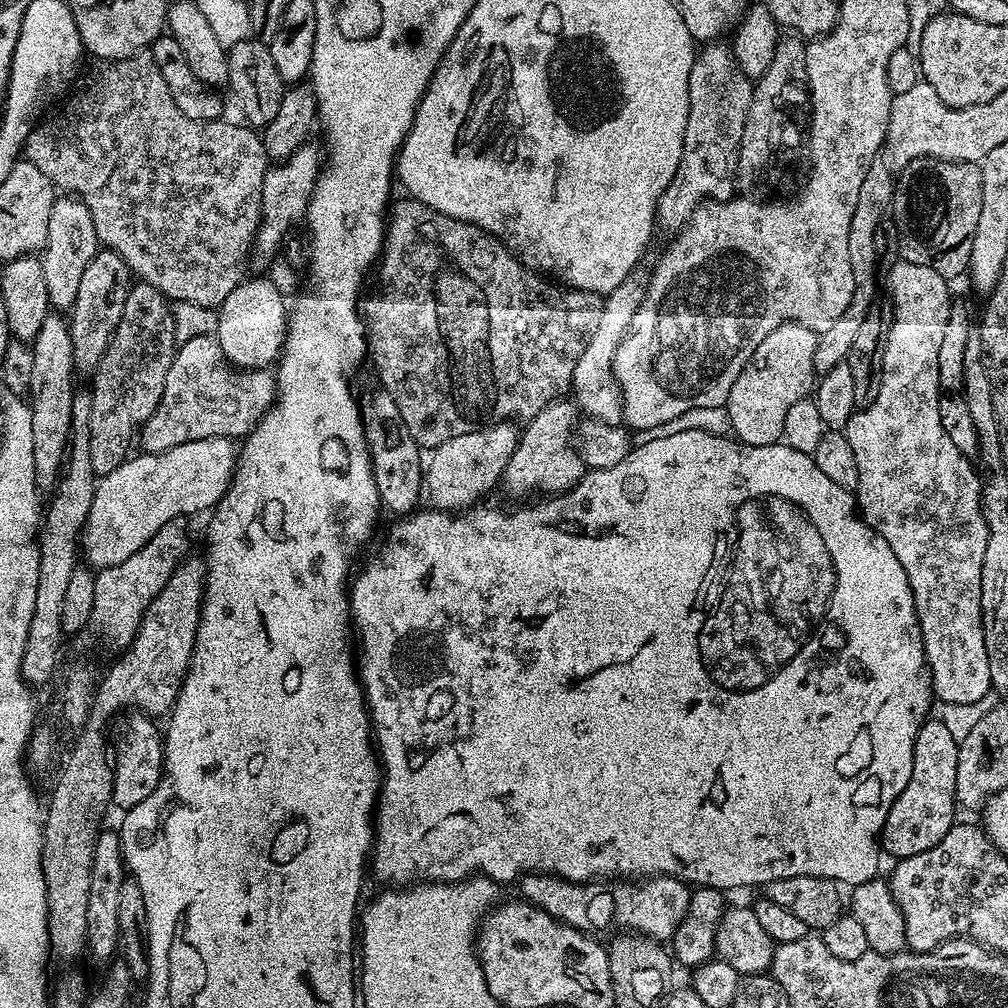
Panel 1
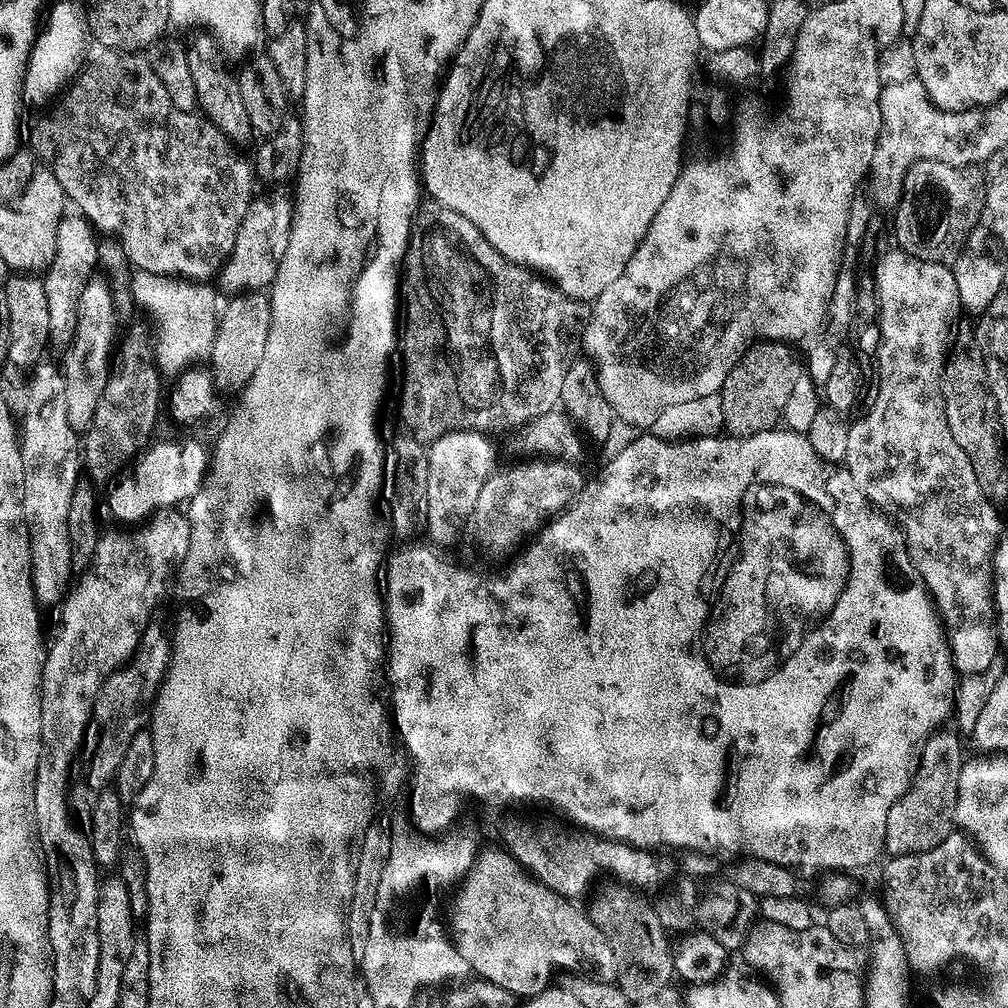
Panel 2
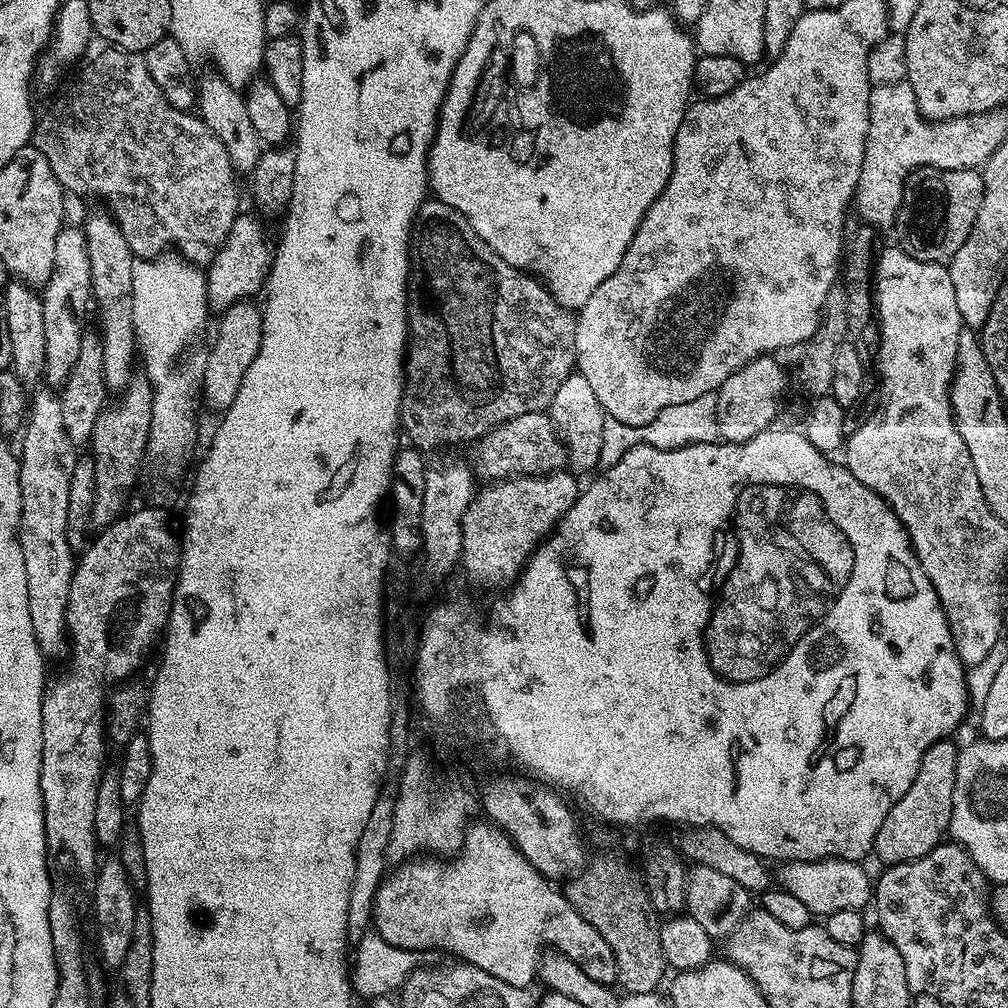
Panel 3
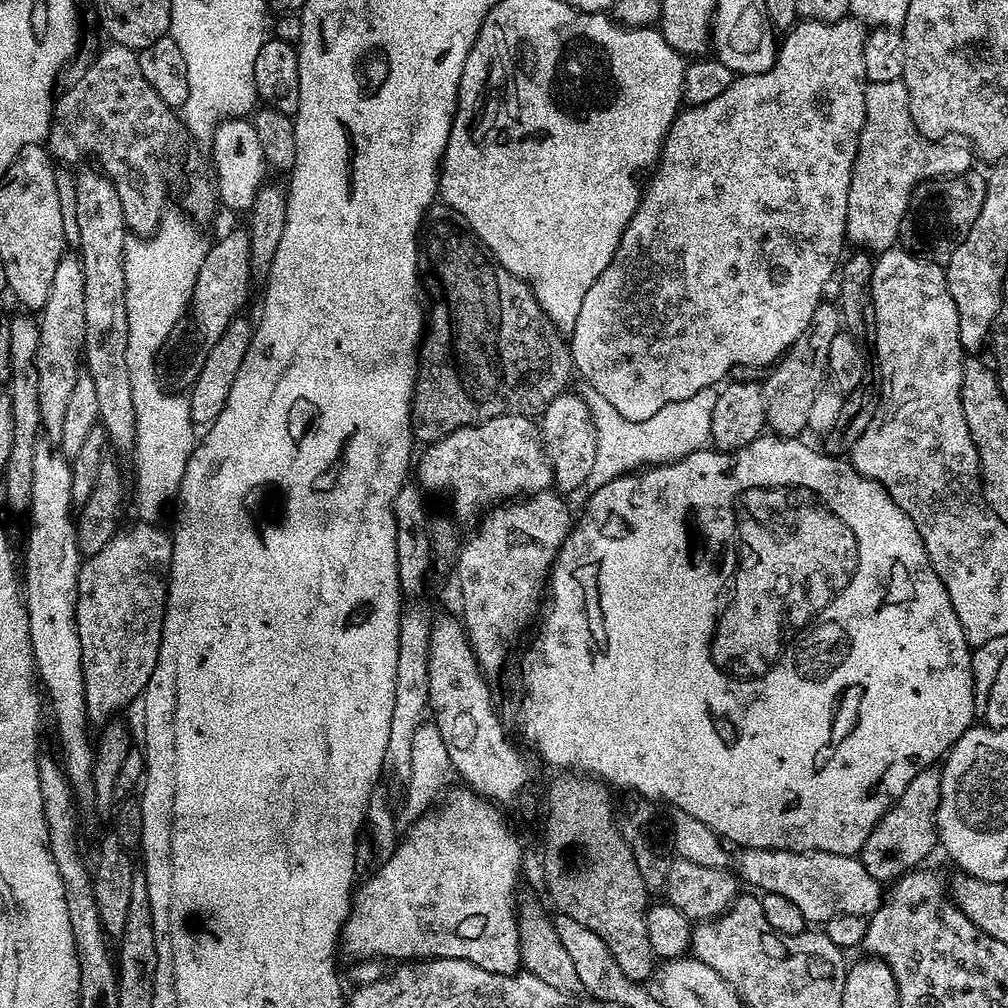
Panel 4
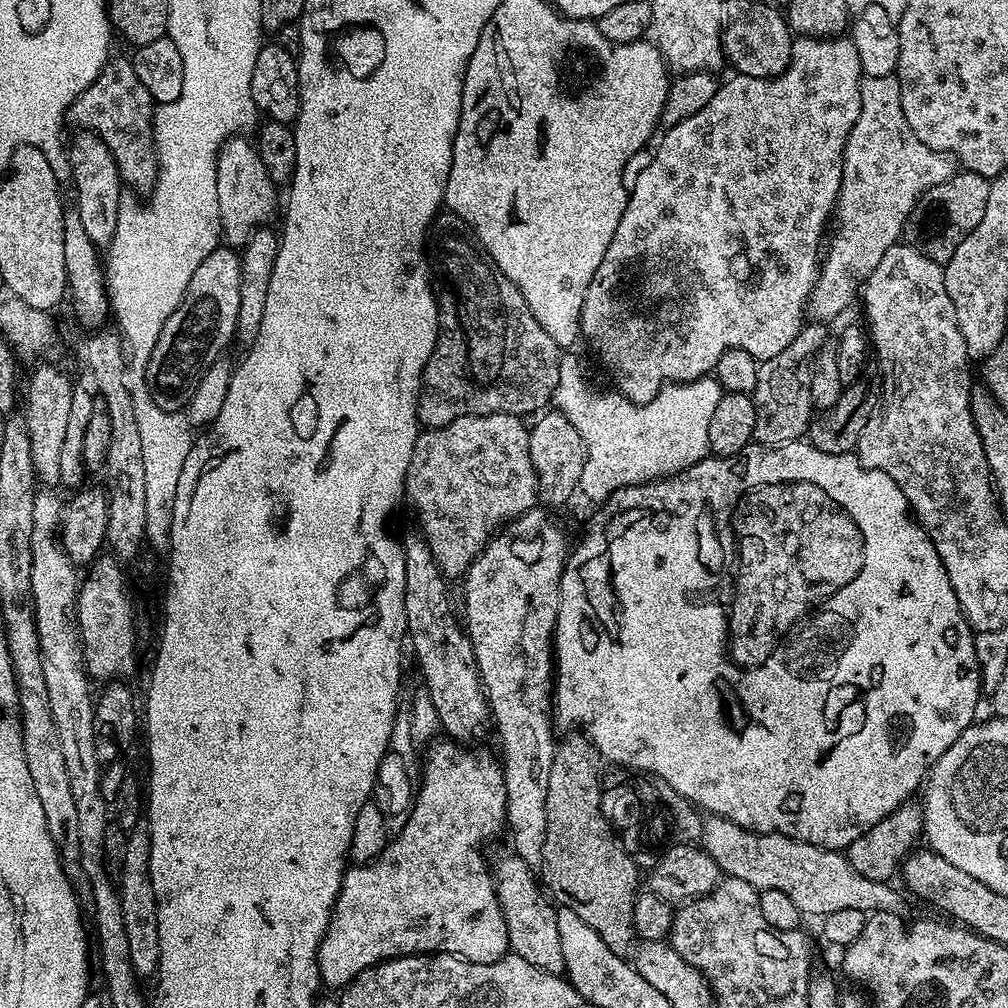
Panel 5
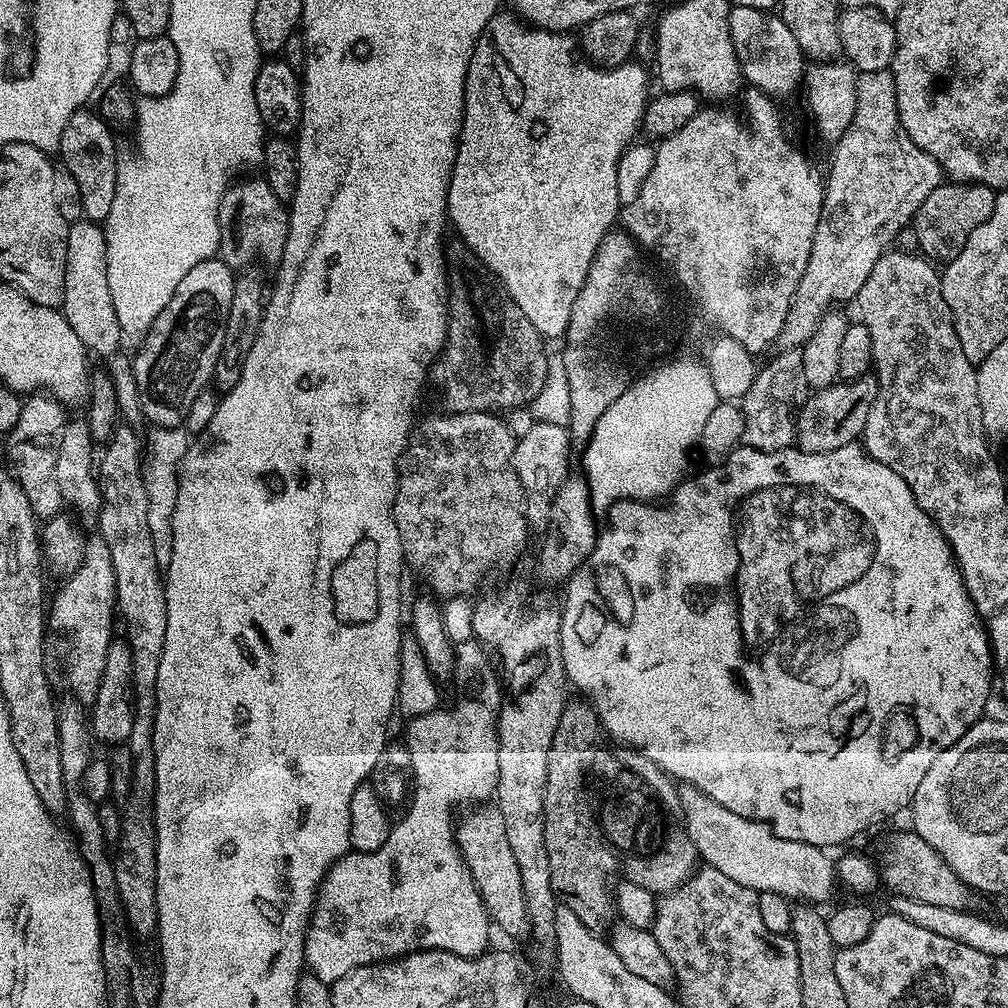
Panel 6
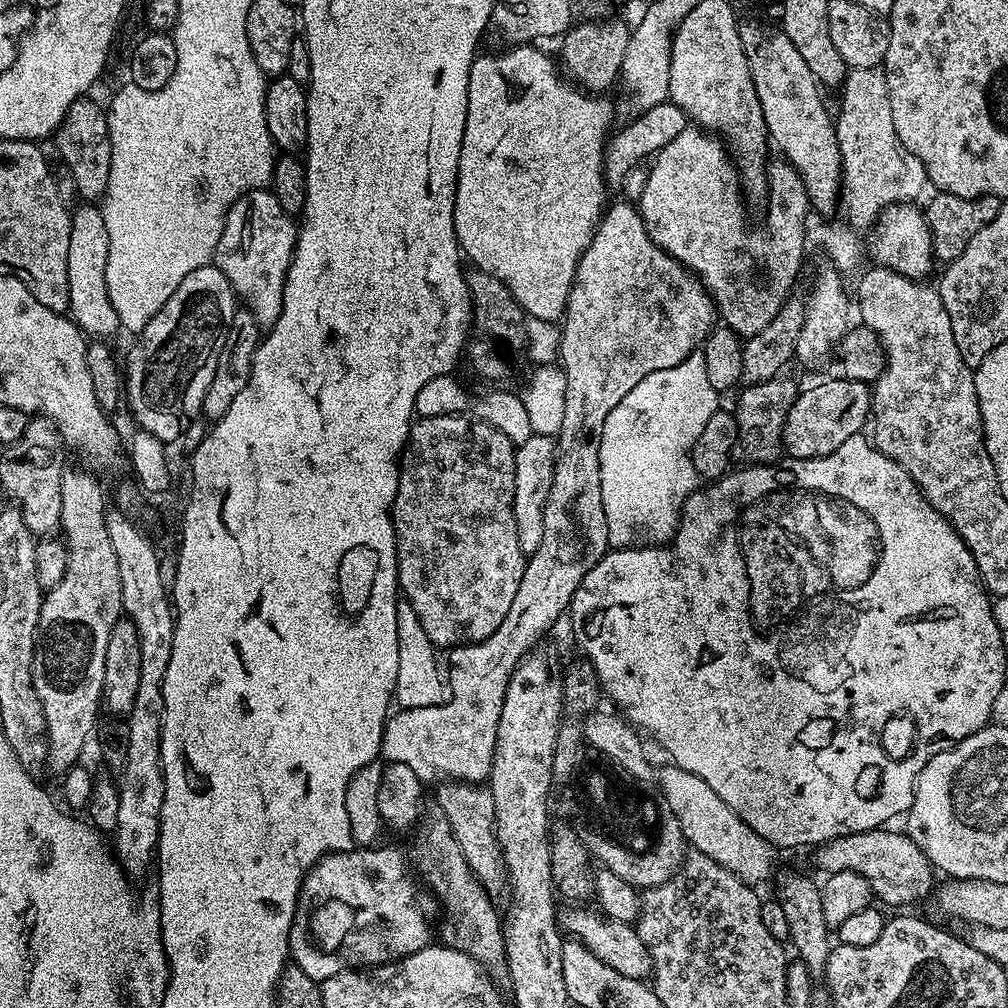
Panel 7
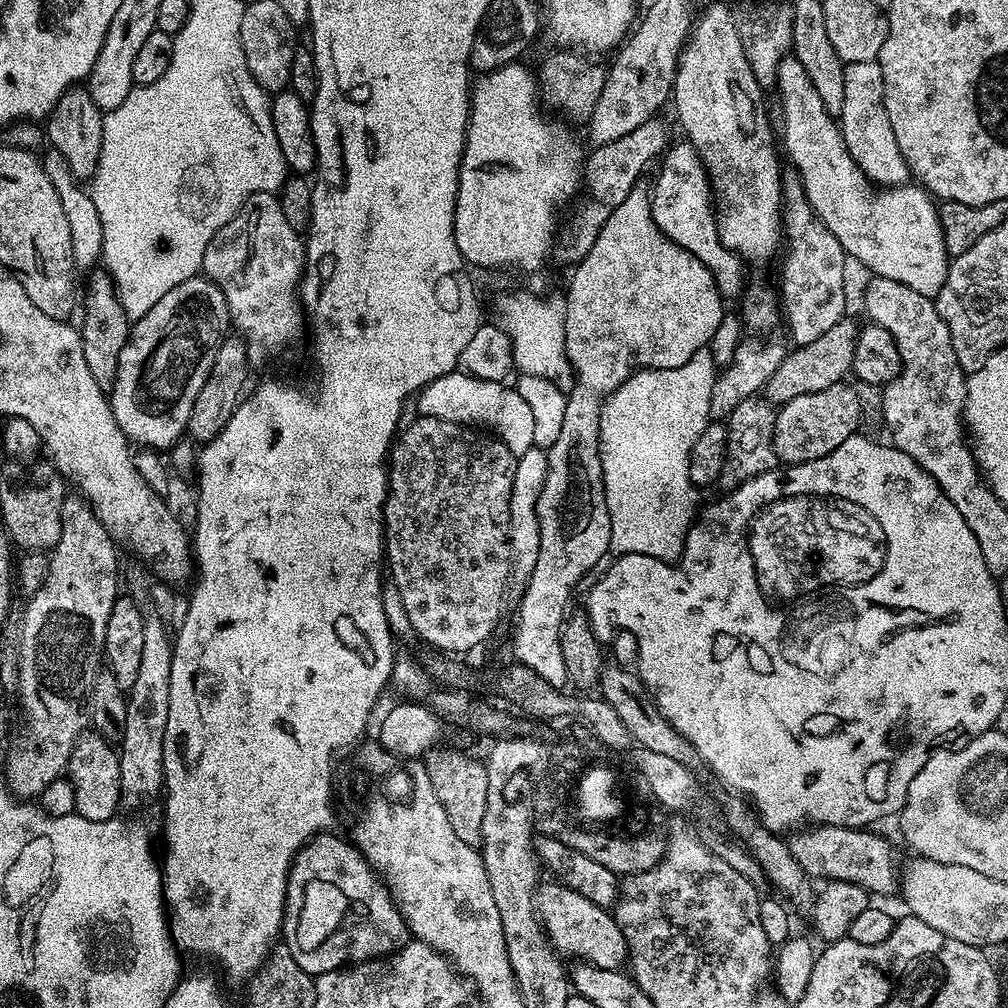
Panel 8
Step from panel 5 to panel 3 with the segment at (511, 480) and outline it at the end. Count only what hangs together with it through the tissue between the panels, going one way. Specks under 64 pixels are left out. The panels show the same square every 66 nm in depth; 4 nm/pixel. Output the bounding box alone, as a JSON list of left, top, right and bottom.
[479,412,566,478]

